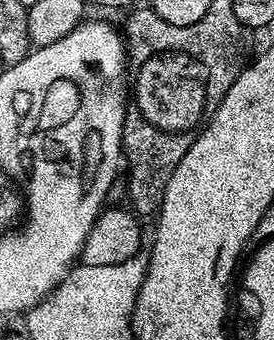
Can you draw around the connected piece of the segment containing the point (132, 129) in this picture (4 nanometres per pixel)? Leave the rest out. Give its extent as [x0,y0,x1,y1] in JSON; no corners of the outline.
[122,85,195,218]

